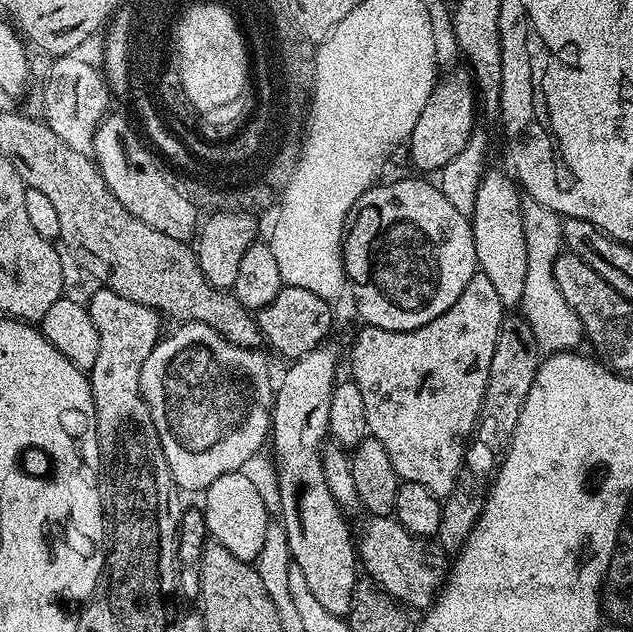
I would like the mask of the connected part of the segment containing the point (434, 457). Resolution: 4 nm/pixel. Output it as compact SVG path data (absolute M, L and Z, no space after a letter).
M486 276L470 277L462 297L434 321L409 331L391 331L361 326L352 343L351 382L358 385L366 401L366 421L371 438L382 441L397 475L406 483L421 483L430 493L446 496L454 489L458 473L465 466L464 442L475 432L483 393L490 372L490 361L498 341L502 308L498 293Z

